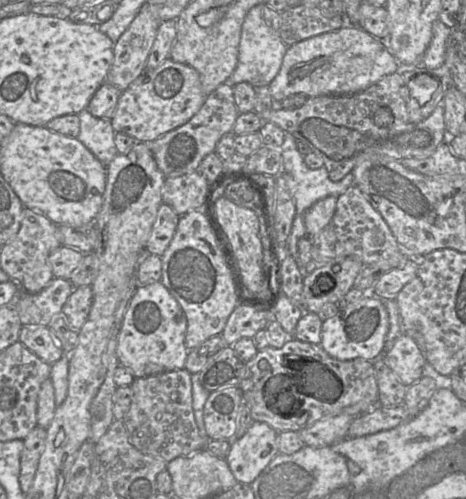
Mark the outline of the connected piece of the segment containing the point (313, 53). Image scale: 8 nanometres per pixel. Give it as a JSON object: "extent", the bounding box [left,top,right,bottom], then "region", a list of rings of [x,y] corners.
{"extent":[268,24,399,101],"region":[[[345,24],[336,31],[319,34],[289,46],[278,74],[268,87],[276,101],[298,93],[308,98],[353,95],[384,76],[396,73],[399,66],[385,40],[371,36],[358,25]]]}

